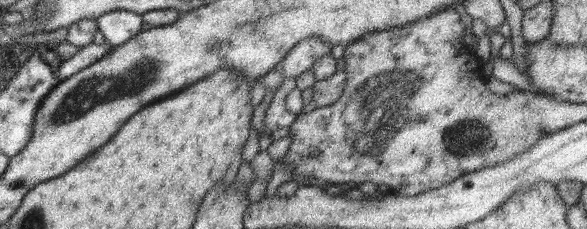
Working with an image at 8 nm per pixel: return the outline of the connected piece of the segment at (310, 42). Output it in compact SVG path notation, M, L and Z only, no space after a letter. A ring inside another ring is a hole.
M312 36L301 39L281 59L283 81L286 78L295 78L303 71L311 69L317 59L330 53L330 49L331 45L319 37Z

